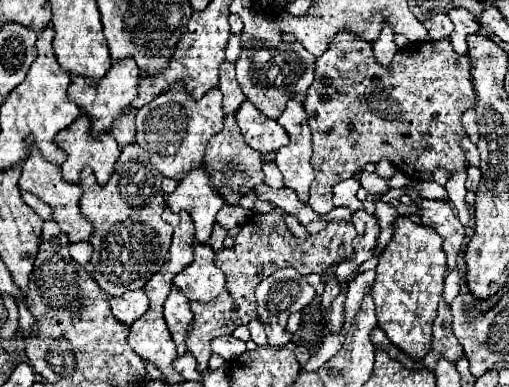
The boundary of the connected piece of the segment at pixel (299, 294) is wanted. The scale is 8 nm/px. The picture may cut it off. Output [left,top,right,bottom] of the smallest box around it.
[256,269,316,347]

